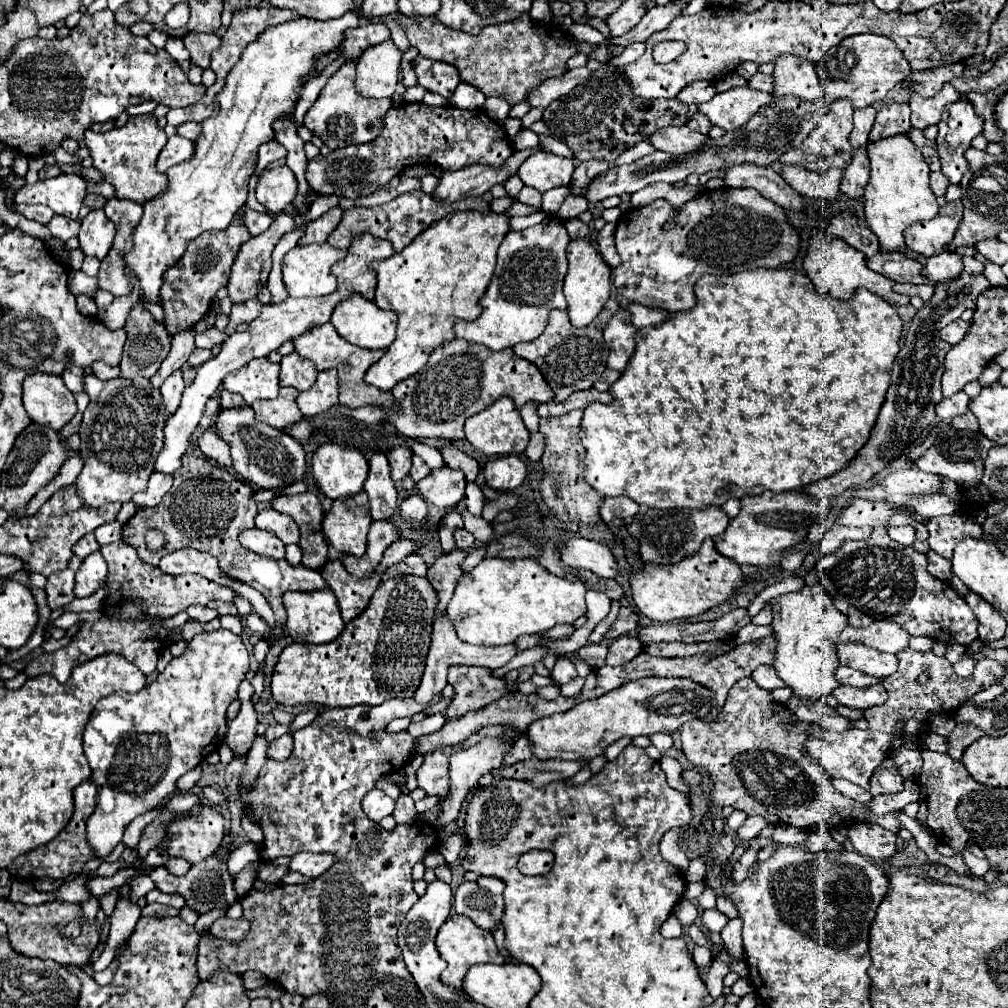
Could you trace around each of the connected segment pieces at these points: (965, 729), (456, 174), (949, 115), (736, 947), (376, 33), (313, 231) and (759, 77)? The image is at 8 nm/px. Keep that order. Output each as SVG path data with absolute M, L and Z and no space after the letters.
M955 726L955 730L949 734L949 756L955 756L955 758L961 758L963 750L973 744L977 738L981 738L981 730L977 728L971 728L971 726Z
M541 146L515 152L505 162L505 166L499 170L495 170L491 166L481 166L481 164L473 164L463 170L445 170L443 176L439 178L437 188L433 190L433 198L435 200L439 198L441 202L457 202L463 198L483 196L491 186L503 184L509 176L513 176L517 172L517 168L521 166L521 162L537 150L541 150Z
M963 94L957 104L945 108L937 134L937 152L941 158L941 172L951 184L959 184L963 174L969 170L965 160L965 150L971 146L971 140L983 132L983 120L973 112L971 100Z
M733 918L727 922L727 926L721 930L721 938L725 948L739 960L745 960L745 950L741 942L741 918Z
M361 24L345 32L342 53L350 58L359 58L369 46L389 40L389 28L385 24Z
M337 206L337 208L331 208L329 212L325 212L323 216L319 216L317 220L309 222L305 234L299 238L299 244L305 246L305 244L313 244L313 242L325 242L327 236L333 232L333 228L339 224L341 214L343 214L343 210Z
M755 74L751 80L749 80L749 86L755 88L755 90L763 90L763 92L769 92L773 94L773 76L765 76L765 74Z

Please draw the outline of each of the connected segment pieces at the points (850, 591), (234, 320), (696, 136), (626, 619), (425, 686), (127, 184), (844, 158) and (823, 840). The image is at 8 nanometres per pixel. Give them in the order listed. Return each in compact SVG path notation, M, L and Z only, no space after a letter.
M875 528L871 538L867 540L845 540L835 552L825 554L817 564L815 570L819 574L819 582L823 588L835 598L845 600L851 606L859 606L861 612L869 614L873 620L889 620L901 624L905 632L939 638L945 644L971 644L977 640L977 620L963 598L957 596L949 582L941 582L927 572L927 556L913 550L913 546L893 544L885 528Z
M251 298L251 300L241 302L241 304L233 304L233 310L231 310L229 324L227 324L227 330L225 332L227 334L229 332L235 332L237 324L241 324L241 322L247 322L249 324L251 320L255 320L259 316L261 308L263 308L263 304L257 298Z
M677 126L677 128L661 128L661 132L655 132L649 142L657 150L671 152L675 156L687 154L697 150L707 142L709 136L703 136L699 132L691 132L687 126Z
M621 606L617 620L613 622L613 626L605 634L605 640L615 640L615 638L619 638L623 634L629 634L629 632L633 632L637 628L637 624L639 624L639 616L631 608Z
M441 616L439 622L433 622L433 640L431 640L431 648L429 648L429 656L427 656L427 666L425 666L425 674L423 680L415 692L417 702L429 702L437 692L441 692L447 684L447 668L451 666L485 666L485 668L501 668L505 666L509 660L513 660L519 654L519 648L515 644L505 644L505 646L495 646L495 648L481 648L481 646L471 646L465 644L457 638L451 622L447 616Z
M151 114L131 116L123 128L113 128L103 134L95 134L95 132L87 130L83 144L89 148L93 166L105 176L105 180L109 184L113 184L115 198L145 204L167 190L167 186L169 186L167 176L159 174L155 170L155 160L157 160L161 148L167 144L167 136L157 126L157 120Z
M837 100L829 106L829 110L821 116L819 124L809 132L809 136L803 140L803 144L795 150L789 150L781 156L783 164L793 164L817 174L827 172L829 168L841 168L845 170L851 164L853 158L853 146L849 142L849 134L853 130L853 108L849 100Z
M811 832L811 834L807 836L805 844L807 844L807 848L809 848L811 852L823 852L823 850L829 850L829 852L839 850L839 852L841 852L841 850L843 850L841 844L829 836L829 832Z

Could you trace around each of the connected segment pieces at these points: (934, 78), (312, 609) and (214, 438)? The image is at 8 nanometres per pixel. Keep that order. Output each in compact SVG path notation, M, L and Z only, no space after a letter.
M963 62L941 66L941 68L929 68L929 72L909 72L907 80L913 82L913 90L919 92L921 96L935 96L945 82L951 78L961 76L965 70Z
M325 588L321 592L285 592L283 596L283 606L287 610L287 634L295 640L295 642L313 642L313 644L325 644L335 640L345 622L339 614L339 606L337 606L337 598L335 594Z
M203 432L197 440L199 448L203 450L205 456L217 460L221 466L229 468L231 466L231 456L229 456L229 446L215 434L215 432Z

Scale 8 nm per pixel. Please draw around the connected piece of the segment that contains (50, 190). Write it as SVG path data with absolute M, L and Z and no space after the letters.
M61 172L55 178L25 184L15 192L15 204L45 204L55 214L77 218L85 198L85 180L77 174Z

